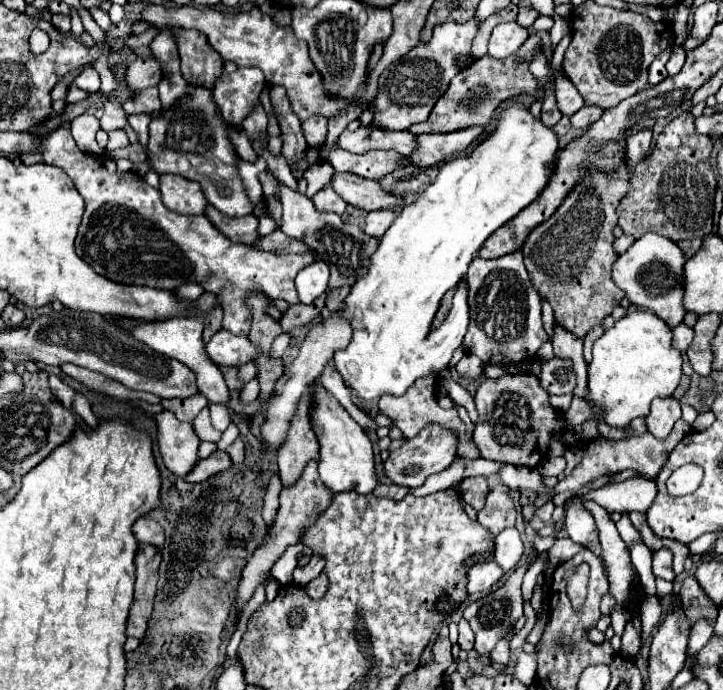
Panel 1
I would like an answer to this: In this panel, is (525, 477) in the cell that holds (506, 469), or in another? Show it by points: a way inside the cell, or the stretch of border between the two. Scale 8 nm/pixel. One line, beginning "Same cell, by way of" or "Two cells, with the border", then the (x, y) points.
Same cell, by way of (515, 478)

